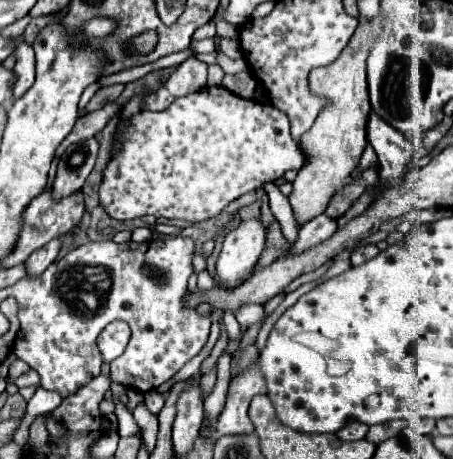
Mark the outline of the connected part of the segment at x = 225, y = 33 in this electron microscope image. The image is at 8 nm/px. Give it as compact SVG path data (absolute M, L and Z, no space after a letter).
M214 17L214 21L216 21L216 29L218 29L218 35L220 35L220 37L238 39L238 33L240 33L240 29L238 29L236 25L230 25L230 23L222 21L220 17Z

